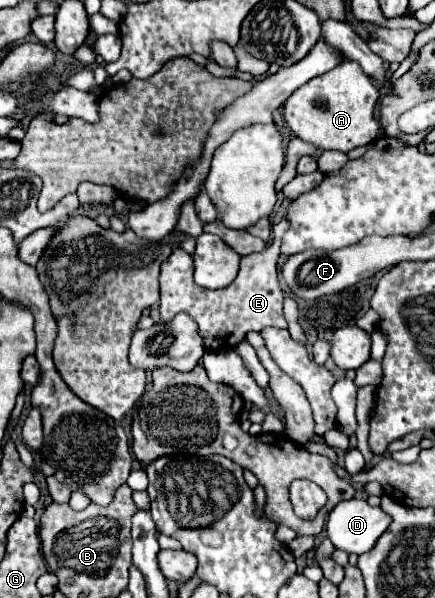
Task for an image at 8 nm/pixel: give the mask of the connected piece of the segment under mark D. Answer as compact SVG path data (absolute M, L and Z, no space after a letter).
M350 498L334 506L326 524L326 538L336 550L348 554L368 552L384 534L390 520L380 506L372 508L366 500Z

